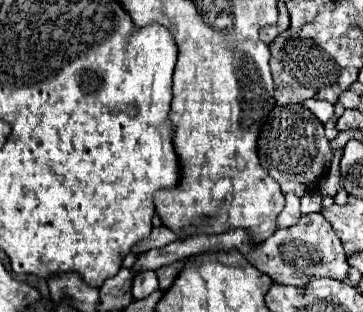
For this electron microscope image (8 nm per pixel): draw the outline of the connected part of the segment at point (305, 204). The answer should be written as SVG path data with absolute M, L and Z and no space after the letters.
M310 192L302 198L302 214L312 214L312 212L320 212L320 194L318 192Z

